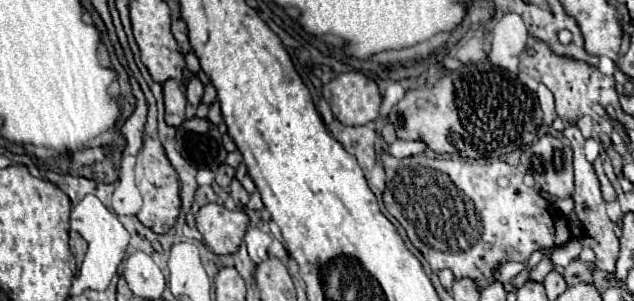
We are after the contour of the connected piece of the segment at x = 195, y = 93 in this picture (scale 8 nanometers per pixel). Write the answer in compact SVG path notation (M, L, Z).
M193 77L193 79L187 83L185 95L187 95L187 117L193 117L197 105L201 103L201 97L203 97L203 83L201 83L197 77Z

